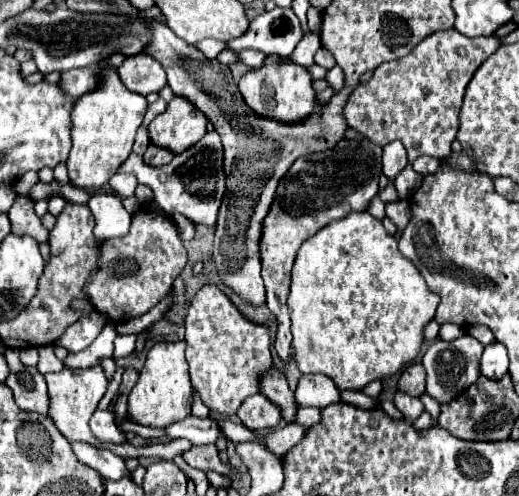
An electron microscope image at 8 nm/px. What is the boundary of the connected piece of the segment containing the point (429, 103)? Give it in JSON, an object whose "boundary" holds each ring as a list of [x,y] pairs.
{"boundary":[[[455,28],[439,30],[423,38],[407,56],[397,58],[393,62],[383,62],[369,82],[363,82],[345,104],[345,120],[357,132],[361,132],[371,142],[385,146],[391,140],[401,140],[407,148],[409,162],[419,156],[433,156],[433,158],[447,158],[451,154],[451,142],[455,140],[459,128],[459,108],[463,102],[465,88],[473,76],[473,72],[501,46],[499,38],[495,36],[479,36],[469,38]]]}

